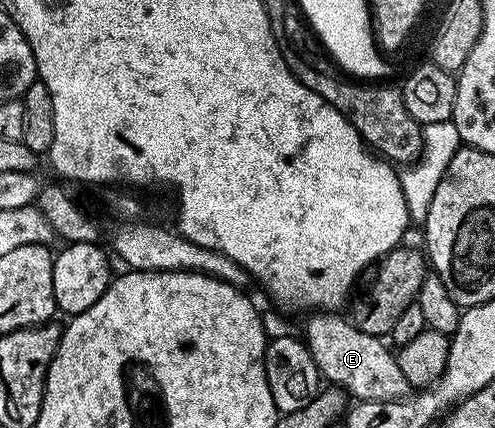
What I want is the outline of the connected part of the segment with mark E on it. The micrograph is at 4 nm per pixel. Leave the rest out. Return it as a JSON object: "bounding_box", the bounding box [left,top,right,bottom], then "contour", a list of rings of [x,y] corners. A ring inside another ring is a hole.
{"bounding_box":[301,310,412,402],"contour":[[[315,310],[308,316],[311,317],[307,325],[302,325],[301,336],[319,368],[320,377],[328,385],[342,388],[359,402],[401,400],[412,391],[405,374],[401,374],[398,355],[380,337],[357,330],[350,319],[343,317],[342,320],[339,314],[331,310]]]}

